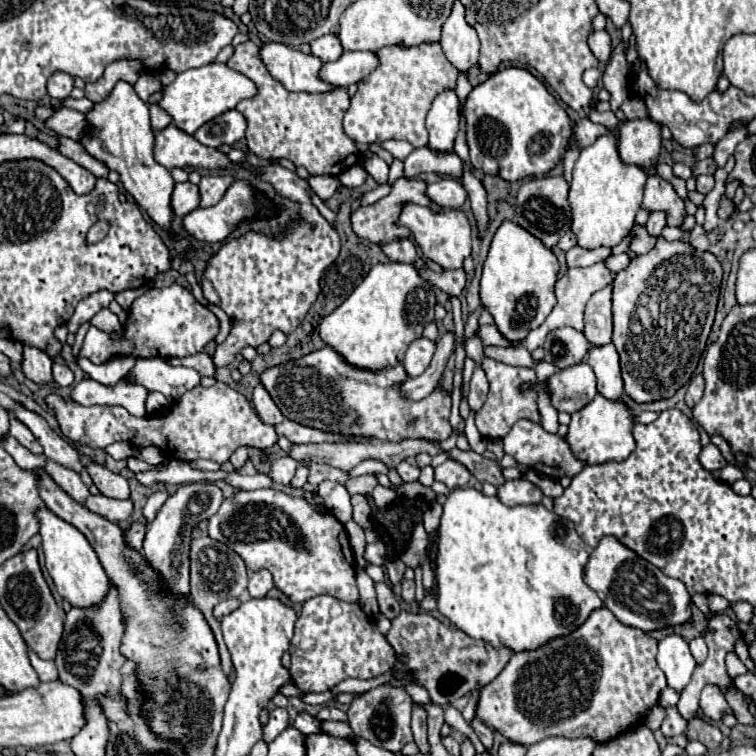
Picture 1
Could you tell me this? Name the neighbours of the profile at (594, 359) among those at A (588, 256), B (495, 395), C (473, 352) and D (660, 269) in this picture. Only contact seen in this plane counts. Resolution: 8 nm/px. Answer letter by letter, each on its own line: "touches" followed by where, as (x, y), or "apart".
A: apart
B: apart
C: apart
D: touches (619, 366)

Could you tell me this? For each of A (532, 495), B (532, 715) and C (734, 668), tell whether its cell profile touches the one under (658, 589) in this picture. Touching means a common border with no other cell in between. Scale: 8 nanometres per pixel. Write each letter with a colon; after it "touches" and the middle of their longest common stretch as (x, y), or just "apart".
A: apart
B: touches (623, 622)
C: apart

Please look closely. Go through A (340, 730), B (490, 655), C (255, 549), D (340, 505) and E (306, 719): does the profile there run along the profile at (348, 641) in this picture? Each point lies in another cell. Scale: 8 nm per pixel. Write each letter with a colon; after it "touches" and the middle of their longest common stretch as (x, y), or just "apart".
A: apart
B: touches (389, 644)
C: touches (332, 596)
D: apart
E: apart

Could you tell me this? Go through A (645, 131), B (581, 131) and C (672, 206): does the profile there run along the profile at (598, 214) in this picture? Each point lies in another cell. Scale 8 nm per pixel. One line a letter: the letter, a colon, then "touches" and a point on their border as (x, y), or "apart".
A: touches (623, 161)
B: touches (596, 139)
C: touches (643, 191)

